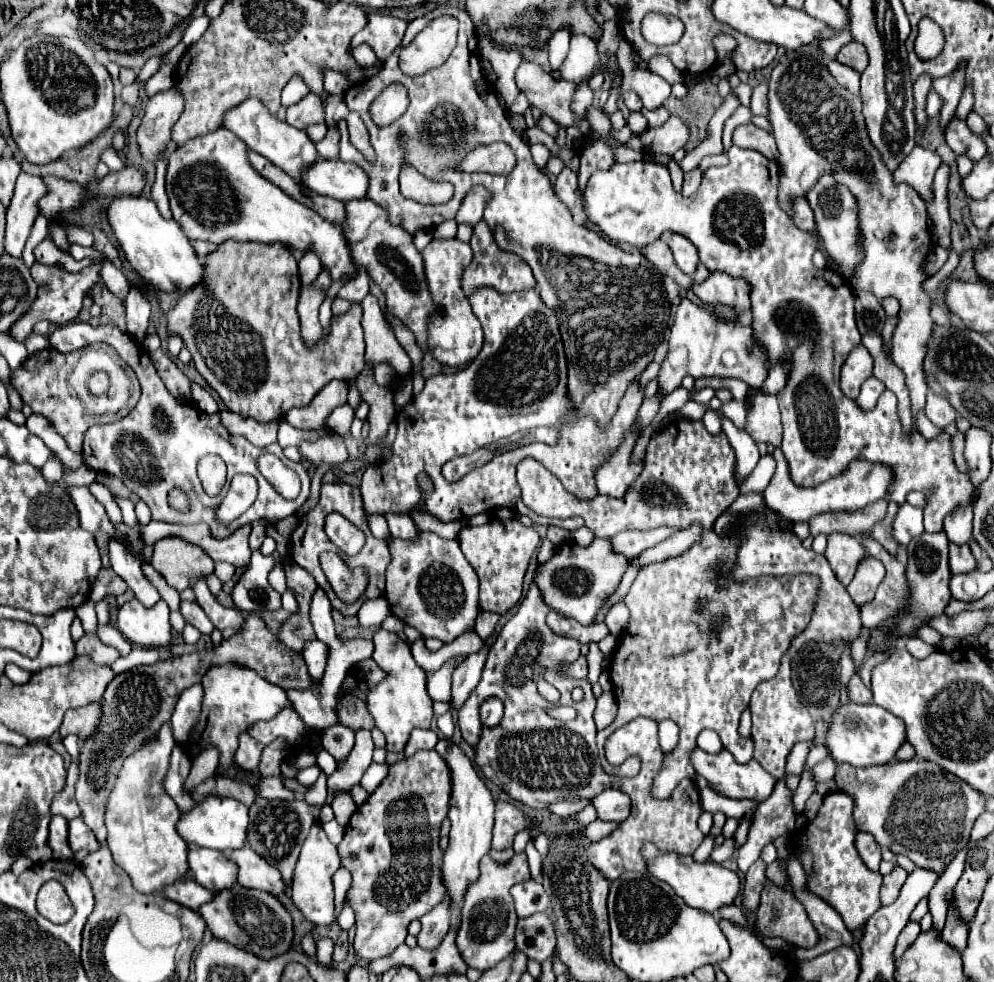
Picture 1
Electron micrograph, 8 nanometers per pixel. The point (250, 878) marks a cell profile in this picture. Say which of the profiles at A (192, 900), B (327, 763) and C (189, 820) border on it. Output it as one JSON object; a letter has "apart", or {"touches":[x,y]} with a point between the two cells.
{"A":"apart","B":"apart","C":{"touches":[236,849]}}

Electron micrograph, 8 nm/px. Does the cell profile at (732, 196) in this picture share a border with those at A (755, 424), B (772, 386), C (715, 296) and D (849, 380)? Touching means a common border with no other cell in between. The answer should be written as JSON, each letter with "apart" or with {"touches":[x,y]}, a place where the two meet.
{"A":{"touches":[781,418]},"B":{"touches":[786,375]},"C":{"touches":[737,277]},"D":{"touches":[839,378]}}

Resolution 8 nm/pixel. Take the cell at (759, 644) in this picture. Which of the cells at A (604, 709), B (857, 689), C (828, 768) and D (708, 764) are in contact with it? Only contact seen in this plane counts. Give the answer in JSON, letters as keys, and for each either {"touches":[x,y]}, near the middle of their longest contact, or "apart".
{"A":{"touches":[616,711]},"B":"apart","C":"apart","D":{"touches":[735,758]}}

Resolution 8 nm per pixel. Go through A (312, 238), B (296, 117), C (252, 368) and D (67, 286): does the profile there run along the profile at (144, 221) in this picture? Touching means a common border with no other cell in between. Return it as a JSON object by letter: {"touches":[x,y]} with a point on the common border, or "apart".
{"A":{"touches":[181,228]},"B":"apart","C":{"touches":[198,283]},"D":"apart"}

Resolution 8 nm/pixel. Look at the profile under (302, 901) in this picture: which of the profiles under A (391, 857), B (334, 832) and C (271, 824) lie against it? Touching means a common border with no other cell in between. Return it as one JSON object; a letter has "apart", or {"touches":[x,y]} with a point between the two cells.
{"A":{"touches":[338,855]},"B":{"touches":[327,836]},"C":{"touches":[300,851]}}

